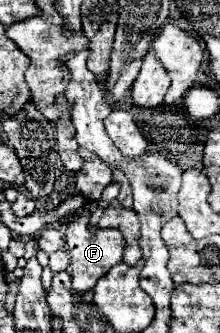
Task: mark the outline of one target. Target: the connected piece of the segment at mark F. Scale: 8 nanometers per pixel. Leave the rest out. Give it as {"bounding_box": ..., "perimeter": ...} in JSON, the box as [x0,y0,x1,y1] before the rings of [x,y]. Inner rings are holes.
{"bounding_box":[64,211,126,291],"perimeter":[[[84,211],[82,215],[76,215],[70,221],[68,231],[64,235],[68,253],[70,253],[72,287],[76,291],[88,291],[88,289],[92,289],[100,277],[104,277],[116,263],[122,261],[124,249],[126,249],[126,243],[124,243],[124,237],[120,235],[120,231],[116,231],[116,229],[100,229],[100,231],[92,233],[90,225],[88,225],[88,219],[90,219],[88,211]]]}

